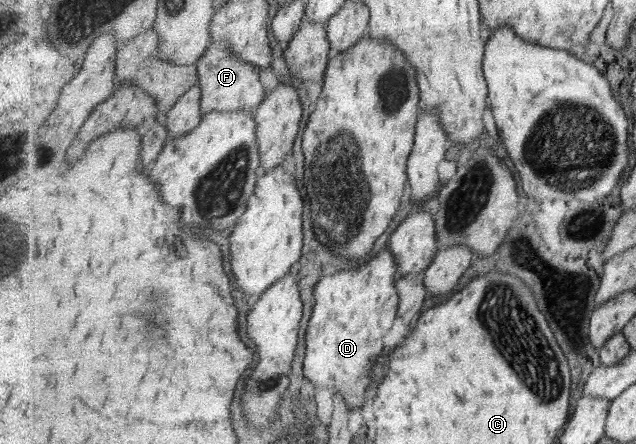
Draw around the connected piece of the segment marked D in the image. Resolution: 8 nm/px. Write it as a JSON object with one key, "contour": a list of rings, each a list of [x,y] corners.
{"contour":[[[387,244],[381,252],[368,257],[368,261],[365,263],[360,263],[352,269],[348,267],[348,269],[335,271],[331,275],[322,276],[314,288],[315,305],[305,337],[304,376],[317,389],[327,387],[332,393],[339,392],[350,411],[357,410],[364,405],[364,393],[366,393],[368,385],[372,383],[376,359],[384,349],[382,337],[392,329],[394,319],[399,312],[400,297],[398,297],[394,286],[398,270],[397,257]]]}

